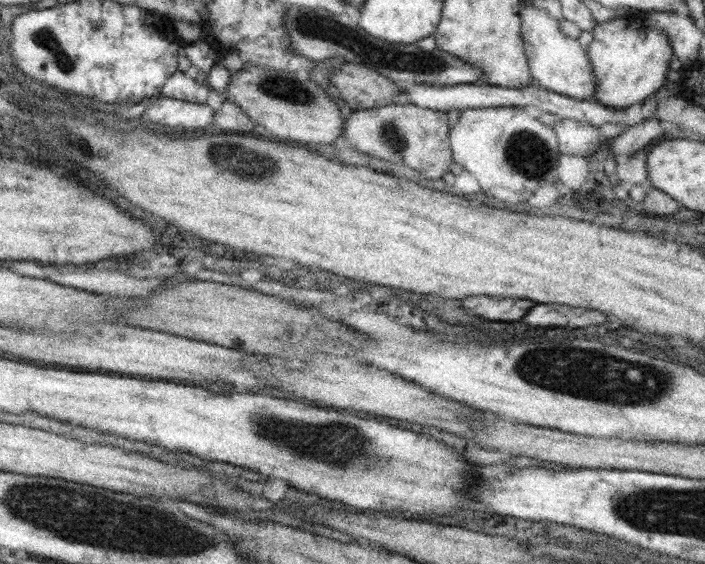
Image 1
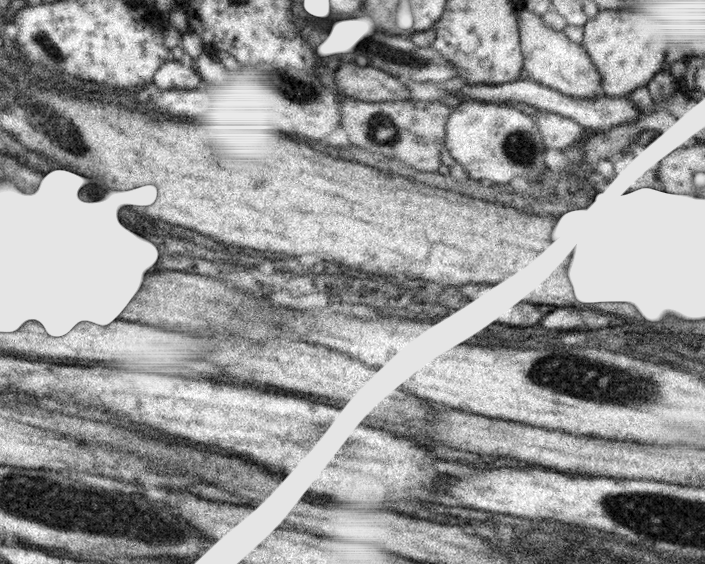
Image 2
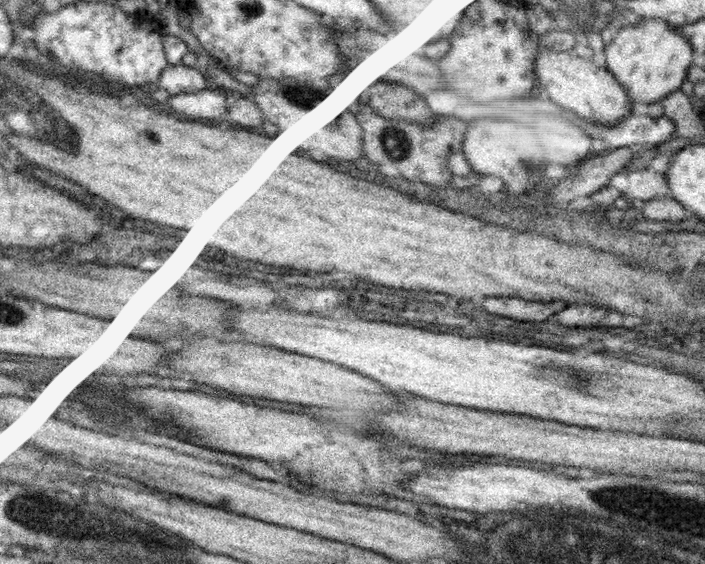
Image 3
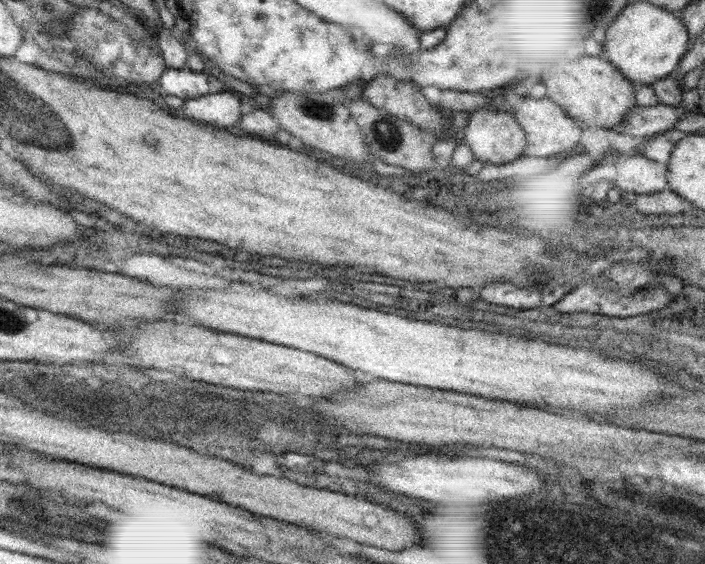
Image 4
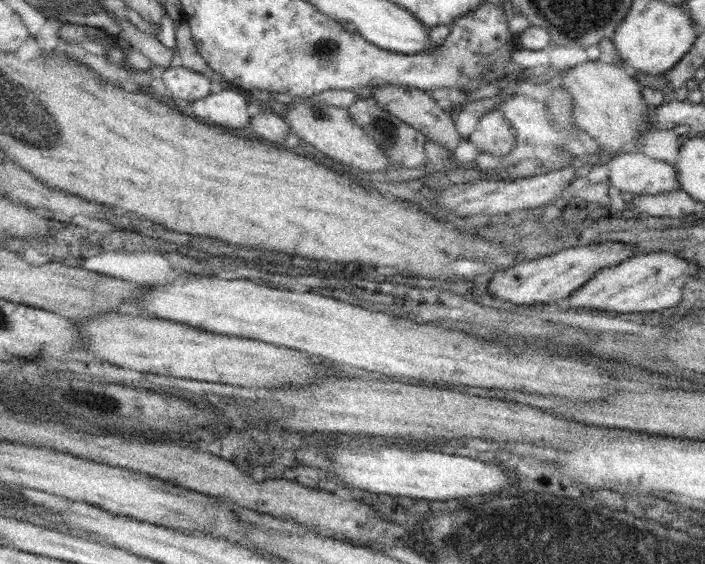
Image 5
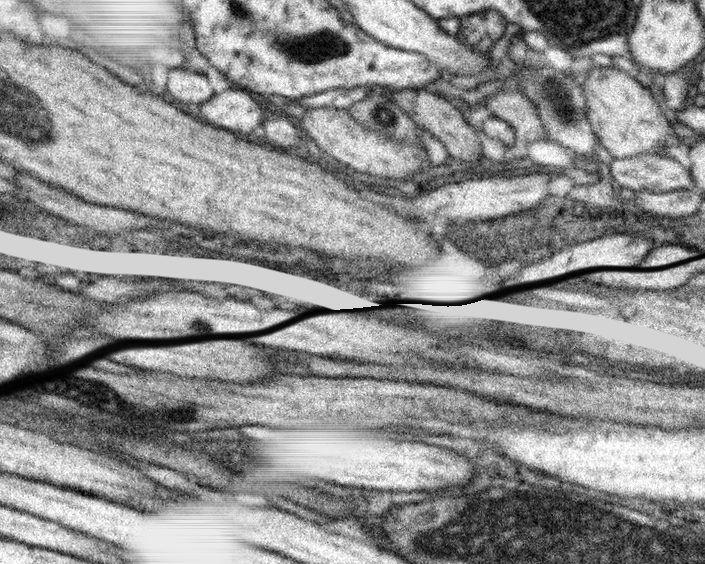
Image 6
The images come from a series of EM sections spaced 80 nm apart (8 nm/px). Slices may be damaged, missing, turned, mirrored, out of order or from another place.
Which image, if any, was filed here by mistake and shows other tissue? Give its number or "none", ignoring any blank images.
none

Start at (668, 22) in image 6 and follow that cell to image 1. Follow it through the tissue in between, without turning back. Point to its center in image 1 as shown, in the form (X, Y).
(629, 61)

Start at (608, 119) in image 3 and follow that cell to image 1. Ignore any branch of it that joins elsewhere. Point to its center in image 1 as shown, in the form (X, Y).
(558, 64)

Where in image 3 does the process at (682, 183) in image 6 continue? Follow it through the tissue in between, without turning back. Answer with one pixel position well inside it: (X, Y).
(643, 185)

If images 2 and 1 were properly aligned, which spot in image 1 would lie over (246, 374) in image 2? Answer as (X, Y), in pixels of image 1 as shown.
(254, 382)

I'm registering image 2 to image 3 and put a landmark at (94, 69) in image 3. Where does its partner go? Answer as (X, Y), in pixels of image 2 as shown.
(89, 65)

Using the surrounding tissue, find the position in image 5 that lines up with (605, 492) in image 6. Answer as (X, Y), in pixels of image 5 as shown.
(609, 495)

